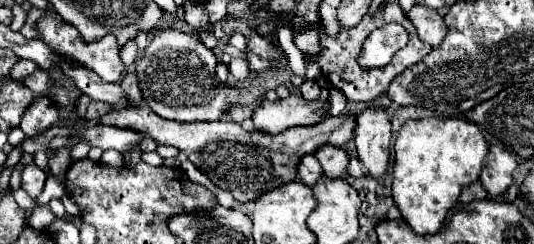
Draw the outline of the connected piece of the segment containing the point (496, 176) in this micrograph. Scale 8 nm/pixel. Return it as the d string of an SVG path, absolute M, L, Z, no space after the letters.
M490 145L490 151L484 159L480 181L490 195L502 195L512 183L512 173L518 167L516 157L498 145Z

